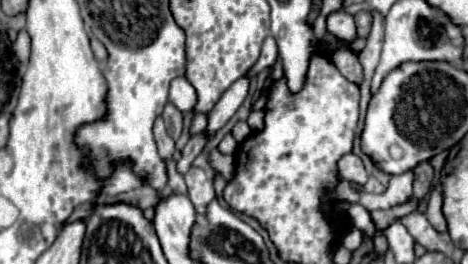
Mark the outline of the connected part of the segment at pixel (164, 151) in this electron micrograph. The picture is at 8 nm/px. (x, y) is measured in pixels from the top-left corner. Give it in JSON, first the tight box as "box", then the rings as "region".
{"box":[152,118,174,160],"region":[[[156,118],[152,132],[154,132],[154,140],[156,140],[156,146],[158,146],[160,158],[170,160],[172,158],[172,152],[174,152],[174,140],[166,134],[166,128],[164,128],[162,118]]]}

